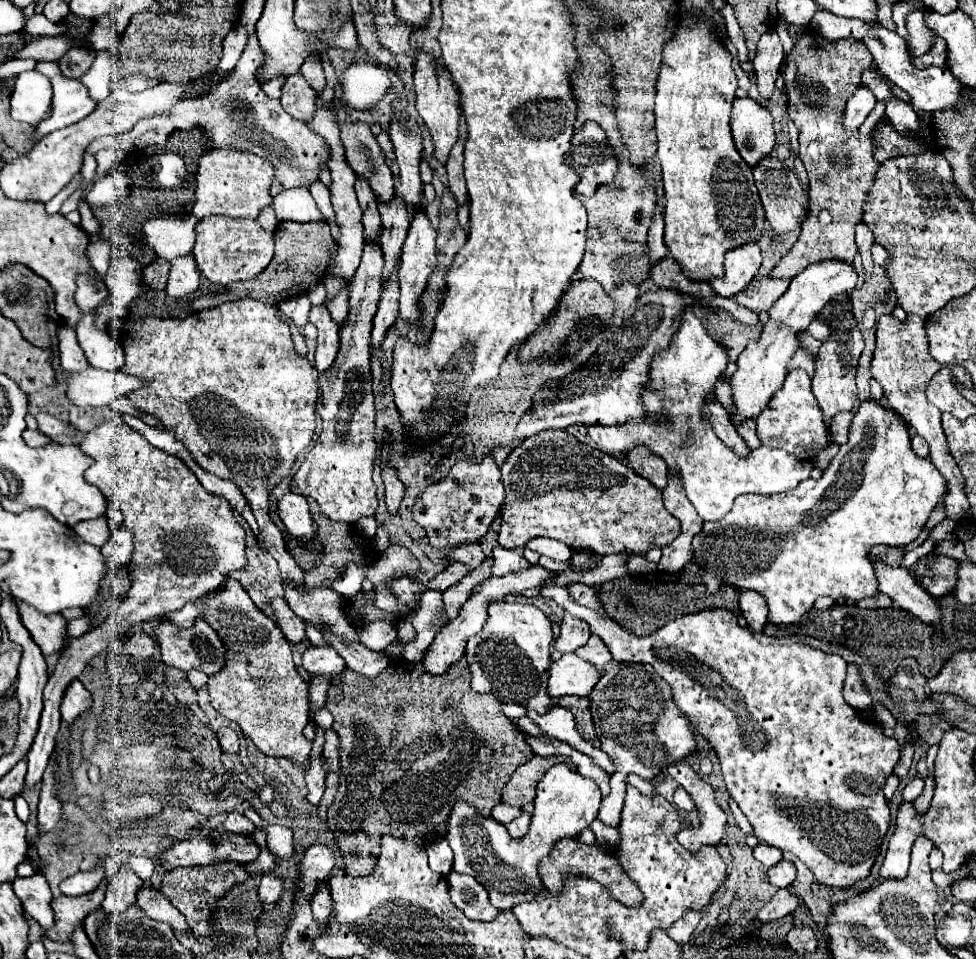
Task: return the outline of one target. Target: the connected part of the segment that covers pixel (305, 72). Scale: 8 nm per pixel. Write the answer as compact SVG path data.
M312 52L308 56L308 62L304 62L304 66L300 68L302 76L308 80L308 84L316 90L316 92L322 92L324 86L326 86L326 78L324 78L324 72L322 72L322 62L320 62L320 54L318 52Z

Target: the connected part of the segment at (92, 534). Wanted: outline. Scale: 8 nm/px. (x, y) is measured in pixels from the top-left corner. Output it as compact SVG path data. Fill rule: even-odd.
M104 514L104 518L94 518L88 522L78 522L76 526L72 526L72 530L88 544L94 544L98 548L104 546L104 542L110 536L110 528L108 528L108 516Z

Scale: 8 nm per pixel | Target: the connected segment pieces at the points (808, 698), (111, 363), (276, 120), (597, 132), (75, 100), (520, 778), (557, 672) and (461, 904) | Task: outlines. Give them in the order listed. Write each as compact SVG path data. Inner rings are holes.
M564 586L544 588L542 596L552 598L558 606L568 610L572 616L586 620L590 630L592 630L592 634L602 638L602 642L608 646L608 650L610 650L614 660L618 660L618 662L620 660L626 660L626 662L648 662L648 664L652 664L656 668L658 676L662 676L672 686L672 694L674 694L676 706L688 718L690 726L700 736L704 736L710 742L710 746L714 748L714 752L718 754L728 794L736 800L740 810L746 814L748 822L752 824L754 836L758 840L762 840L762 842L766 842L770 846L776 846L782 852L794 854L800 862L804 862L812 870L816 882L826 884L826 886L836 886L836 888L852 886L854 882L858 882L858 880L862 880L862 878L866 878L870 874L870 868L876 862L876 856L880 854L880 844L882 844L882 840L886 836L886 830L888 830L888 824L890 824L890 810L888 810L888 804L886 804L882 788L884 788L886 778L892 774L892 770L894 770L894 766L896 766L896 762L900 758L900 746L898 746L896 738L886 738L884 736L882 726L878 722L866 718L856 708L852 708L850 704L844 702L844 698L842 698L842 684L844 684L844 678L846 678L846 660L838 652L818 650L810 642L794 642L794 644L784 644L784 646L760 644L752 636L752 632L748 628L742 628L738 624L736 614L730 612L730 610L724 610L724 608L700 610L700 612L682 616L678 620L672 620L672 622L668 622L666 626L662 626L660 630L656 630L656 632L652 632L648 636L636 636L636 634L624 630L614 620L600 616L596 610L582 608L582 606L574 604Z
M86 312L76 326L78 342L88 358L88 364L100 370L122 370L124 348L110 336L110 332L98 332L94 328L94 314Z
M250 34L248 44L242 52L242 58L234 66L232 76L218 86L216 92L204 96L200 100L182 102L176 110L162 116L150 116L140 120L130 132L126 134L152 134L150 142L164 142L164 134L172 130L190 130L192 126L200 126L208 138L212 138L216 148L234 146L254 152L256 156L268 160L274 166L276 180L280 182L282 190L314 184L320 176L320 170L328 164L328 144L314 134L304 122L294 120L290 114L284 112L280 100L268 98L260 84L254 78L254 72L264 62L264 50L260 48L258 36Z
M586 122L574 134L566 162L580 174L580 182L574 190L582 196L592 196L598 186L612 182L618 170L616 156L608 146L608 136L598 122Z
M38 62L36 70L40 70L44 76L50 78L54 88L52 98L52 114L50 118L42 120L36 126L36 134L50 134L52 130L72 126L74 122L80 122L86 118L94 108L94 100L88 96L88 90L74 78L66 78L60 68L56 68L56 62Z
M534 756L530 762L518 766L512 774L512 780L508 780L508 784L504 786L502 802L516 808L524 808L532 804L532 800L536 798L536 784L540 782L542 774L546 774L552 768L552 764L560 764L560 762L568 764L574 770L574 764L566 756L552 756L552 758Z
M564 654L550 666L548 696L556 702L562 696L590 696L592 686L600 680L602 672L578 658L576 654Z
M450 872L448 890L454 906L460 908L472 920L492 920L500 912L490 904L488 892L472 876Z

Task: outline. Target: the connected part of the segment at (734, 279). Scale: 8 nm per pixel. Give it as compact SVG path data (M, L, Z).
M754 242L728 250L724 260L724 276L712 278L709 281L714 294L724 298L736 296L740 290L744 290L752 282L752 278L760 268L760 262L762 262L760 248Z

